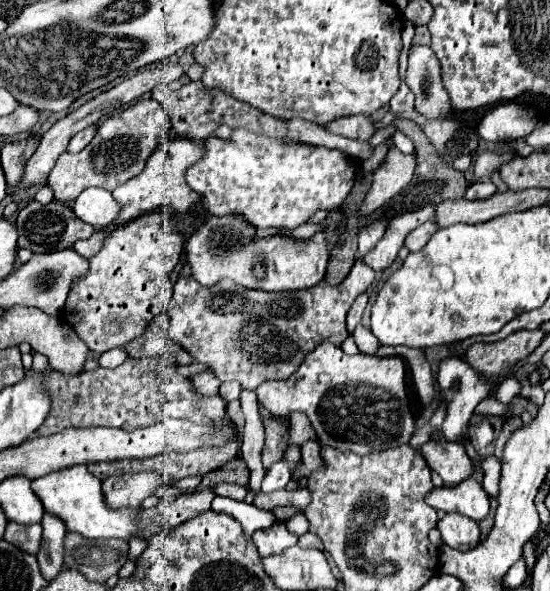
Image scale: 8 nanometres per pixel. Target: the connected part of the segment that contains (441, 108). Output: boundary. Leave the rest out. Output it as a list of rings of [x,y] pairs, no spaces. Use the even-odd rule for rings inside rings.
[[[427,45],[412,46],[409,50],[406,83],[415,93],[415,109],[427,119],[439,119],[451,113],[447,91],[441,83],[439,59]]]

